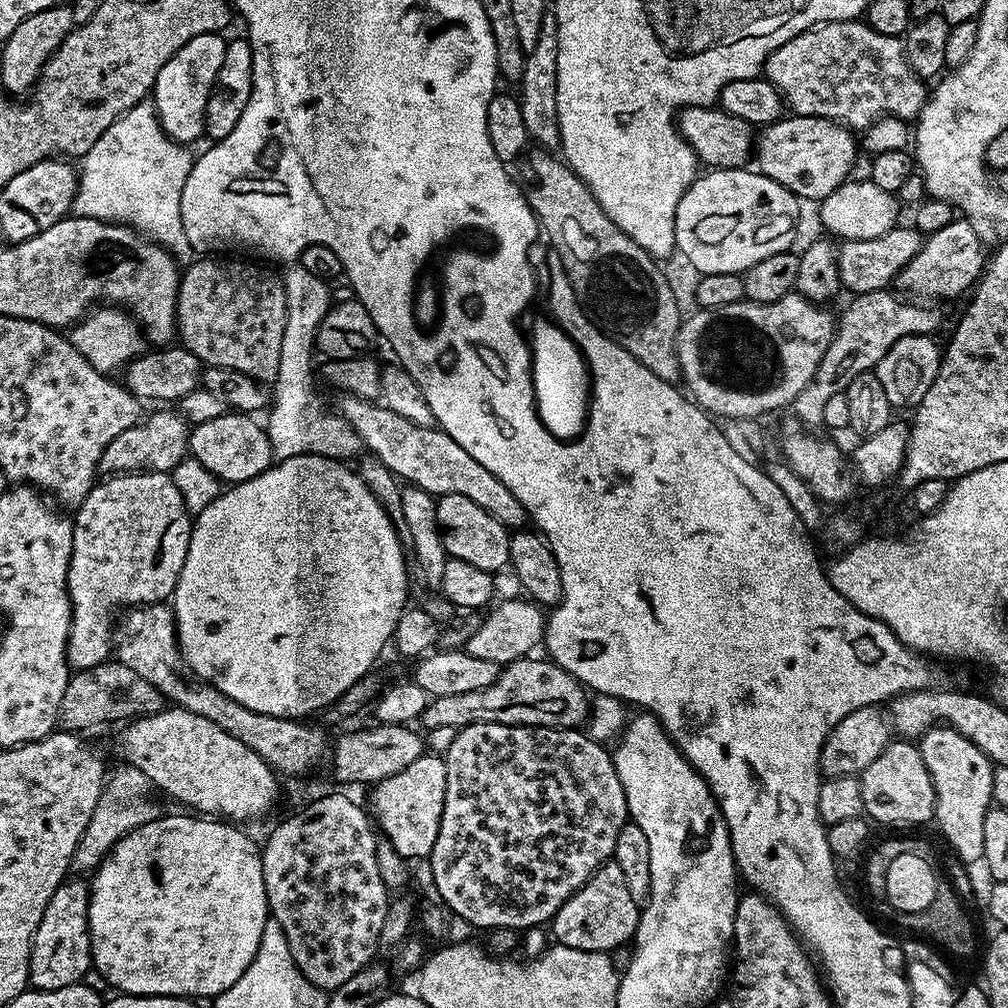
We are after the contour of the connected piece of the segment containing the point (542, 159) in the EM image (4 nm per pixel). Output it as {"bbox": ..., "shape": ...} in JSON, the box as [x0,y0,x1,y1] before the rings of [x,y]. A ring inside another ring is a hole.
{"bbox":[527,146,682,384],"shape":[[[536,146],[527,153],[527,160],[536,179],[532,192],[527,193],[528,205],[543,235],[548,235],[551,251],[562,262],[581,308],[604,335],[638,358],[646,370],[658,374],[667,384],[676,384],[680,380],[676,335],[682,315],[676,292],[660,269],[663,267],[634,238],[610,222],[592,191],[559,155]]]}

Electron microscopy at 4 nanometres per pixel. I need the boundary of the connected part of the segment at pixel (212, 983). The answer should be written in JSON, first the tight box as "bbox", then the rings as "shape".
{"bbox":[88,814,270,998],"shape":[[[161,814],[156,819],[146,822],[142,826],[138,826],[138,830],[134,830],[130,834],[126,834],[115,846],[108,851],[100,867],[90,876],[90,891],[88,893],[88,929],[90,930],[90,946],[92,947],[92,966],[93,969],[109,984],[110,987],[116,988],[117,993],[127,994],[130,996],[183,996],[185,998],[197,998],[196,996],[208,996],[215,998],[218,994],[222,994],[230,986],[234,986],[234,982],[238,982],[238,978],[242,978],[242,974],[246,970],[246,966],[250,966],[250,962],[254,958],[254,954],[258,954],[258,942],[262,942],[262,930],[266,926],[266,922],[270,919],[268,910],[268,899],[266,898],[266,886],[262,878],[262,862],[260,861],[261,849],[255,844],[246,833],[243,827],[237,826],[232,822],[225,822],[220,818],[201,818],[196,814],[184,814],[188,816],[167,816]]]}

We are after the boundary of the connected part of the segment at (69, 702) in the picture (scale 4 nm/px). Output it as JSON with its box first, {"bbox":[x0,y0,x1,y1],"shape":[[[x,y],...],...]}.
{"bbox":[59,658,166,733],"shape":[[[115,658],[93,668],[82,668],[73,671],[68,677],[66,694],[62,694],[59,727],[65,732],[87,733],[87,728],[95,724],[112,724],[115,720],[128,722],[138,716],[150,716],[165,707],[166,701],[160,691],[142,674],[130,670],[130,666],[121,664]]]}

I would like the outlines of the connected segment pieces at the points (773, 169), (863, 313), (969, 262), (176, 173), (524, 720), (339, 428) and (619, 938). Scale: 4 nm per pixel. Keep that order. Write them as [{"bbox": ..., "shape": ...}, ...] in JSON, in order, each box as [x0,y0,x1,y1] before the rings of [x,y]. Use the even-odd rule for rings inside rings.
[{"bbox":[754,114,858,202],"shape":[[[795,114],[785,115],[773,124],[763,125],[764,132],[755,137],[754,140],[754,164],[762,175],[786,186],[800,200],[814,200],[821,202],[831,194],[840,184],[847,181],[852,174],[852,164],[858,155],[858,140],[853,133],[845,128],[843,124],[835,120],[818,118],[817,116],[797,116]]]},{"bbox":[791,290,940,430],"shape":[[[881,290],[878,292],[862,292],[851,297],[848,309],[838,316],[836,332],[832,336],[826,354],[822,354],[822,362],[814,374],[812,381],[798,394],[791,411],[796,411],[799,423],[805,429],[816,430],[822,425],[822,409],[833,394],[847,392],[850,382],[858,378],[858,374],[871,372],[877,362],[903,336],[927,336],[935,333],[940,324],[939,307],[923,308],[923,303],[909,302],[901,298],[895,291]],[[904,299],[904,300],[899,300]],[[912,303],[912,304],[907,304]]]},{"bbox":[898,218,986,302],"shape":[[[954,218],[950,226],[942,226],[933,236],[927,237],[924,245],[906,262],[906,266],[898,277],[899,291],[912,298],[929,296],[929,301],[940,302],[947,296],[960,296],[967,293],[979,281],[986,267],[984,244],[976,233],[977,225],[968,218]],[[968,288],[968,289],[967,289]],[[904,291],[904,292],[903,292]],[[912,295],[912,296],[911,296]]]},{"bbox":[72,99,194,261],"shape":[[[151,99],[140,100],[133,108],[126,110],[126,114],[115,120],[110,130],[106,130],[106,134],[102,134],[102,138],[98,138],[98,142],[94,142],[94,146],[90,146],[90,150],[79,161],[72,212],[77,216],[104,220],[107,224],[122,224],[135,228],[141,236],[148,237],[161,248],[167,248],[177,261],[191,261],[194,253],[186,238],[180,213],[182,186],[186,186],[186,178],[190,178],[194,159],[193,153],[190,154],[188,151],[185,145],[179,144],[177,140],[171,140],[164,133],[156,113],[156,105]]]},{"bbox":[419,658,590,729],"shape":[[[523,658],[500,669],[498,678],[482,690],[467,694],[446,694],[429,699],[419,723],[425,729],[454,726],[462,729],[471,724],[525,724],[528,728],[579,729],[590,715],[590,696],[583,684],[551,659]]]},{"bbox":[266,266,365,462],"shape":[[[299,266],[289,267],[285,272],[288,273],[283,273],[282,279],[286,290],[286,330],[282,330],[282,358],[278,358],[278,374],[270,388],[274,399],[266,412],[270,450],[276,460],[325,456],[341,462],[353,461],[365,451],[362,438],[358,438],[344,416],[324,409],[312,385],[312,352],[316,348],[316,335],[322,318],[326,318],[334,303],[334,297],[328,293],[329,281],[314,278],[310,270]]]},{"bbox":[550,858,641,953],"shape":[[[615,858],[606,861],[603,866],[591,878],[587,880],[579,890],[570,897],[555,916],[550,921],[550,932],[554,937],[555,943],[565,944],[574,950],[586,950],[587,952],[607,952],[611,953],[612,948],[620,948],[624,943],[631,941],[636,935],[636,927],[640,921],[641,905],[630,898],[630,889],[626,886],[626,877],[622,875],[622,870],[618,866]]]}]

